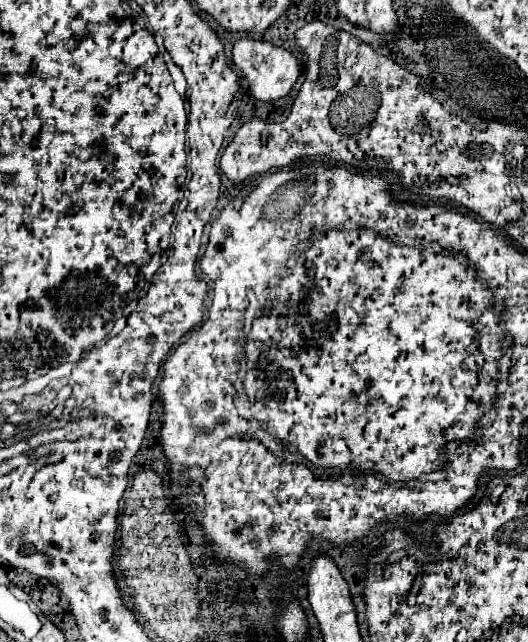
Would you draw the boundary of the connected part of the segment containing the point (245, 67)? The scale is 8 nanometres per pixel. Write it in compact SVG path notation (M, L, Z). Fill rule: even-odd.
M241 39L233 45L233 65L247 79L251 95L259 101L273 101L285 97L299 77L297 59L293 57L293 53L257 39Z

